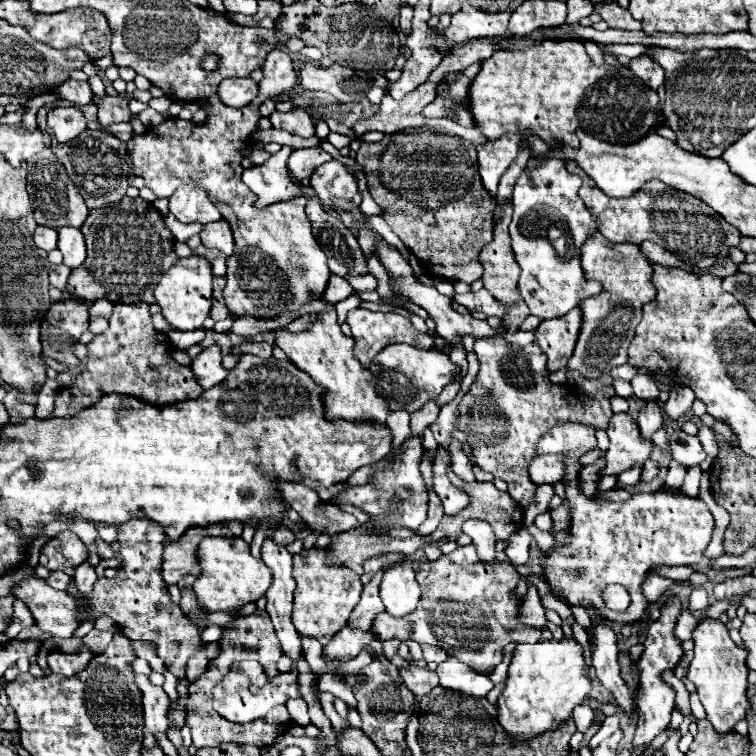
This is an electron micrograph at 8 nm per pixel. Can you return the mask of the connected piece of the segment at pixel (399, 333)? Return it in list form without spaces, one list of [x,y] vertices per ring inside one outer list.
[[[354,309],[348,313],[348,325],[354,333],[354,343],[356,343],[356,359],[368,367],[372,363],[372,357],[376,357],[376,353],[380,353],[380,349],[394,345],[394,343],[408,343],[412,347],[428,347],[432,349],[434,339],[430,333],[418,333],[408,317],[402,317],[398,313],[372,313],[368,309]]]

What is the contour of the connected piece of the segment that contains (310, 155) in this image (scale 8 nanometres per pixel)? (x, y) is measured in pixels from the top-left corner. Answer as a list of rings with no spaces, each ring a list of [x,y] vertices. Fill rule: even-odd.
[[[314,147],[314,149],[298,149],[288,159],[288,171],[292,173],[292,177],[296,181],[302,181],[302,179],[310,177],[316,167],[320,167],[322,163],[326,163],[330,159],[332,157],[324,149],[320,149],[320,147]]]

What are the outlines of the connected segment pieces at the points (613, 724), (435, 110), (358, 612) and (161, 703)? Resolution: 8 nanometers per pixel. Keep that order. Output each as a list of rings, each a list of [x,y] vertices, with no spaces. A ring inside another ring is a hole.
[[[606,717],[604,719],[604,723],[602,723],[602,727],[600,727],[600,731],[590,739],[590,749],[594,749],[602,739],[606,739],[610,733],[614,733],[616,729],[618,729],[620,725],[618,725],[618,717]]]
[[[450,73],[440,83],[436,101],[424,109],[424,115],[426,117],[448,117],[448,119],[456,119],[464,127],[474,127],[472,113],[468,113],[468,107],[464,107],[464,101],[458,103],[458,99],[464,97],[466,83],[472,83],[472,79],[460,73]]]
[[[384,569],[378,571],[378,573],[372,577],[372,581],[364,585],[364,589],[362,589],[362,599],[358,601],[356,609],[352,609],[352,617],[348,619],[348,625],[352,625],[354,629],[370,631],[374,617],[384,611],[384,605],[382,605],[380,595],[378,595],[378,585],[380,585],[382,573],[384,573]]]
[[[136,675],[136,687],[142,691],[142,711],[144,711],[144,731],[158,733],[168,729],[168,705],[170,699],[162,687],[150,683],[146,675]]]

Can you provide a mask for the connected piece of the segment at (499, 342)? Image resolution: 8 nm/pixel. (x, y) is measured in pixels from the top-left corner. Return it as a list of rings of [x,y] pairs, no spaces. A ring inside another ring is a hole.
[[[502,335],[496,337],[480,337],[474,341],[474,351],[480,359],[480,373],[476,381],[472,383],[470,391],[460,399],[458,409],[460,417],[456,423],[456,429],[466,433],[466,441],[472,449],[472,463],[478,465],[482,471],[492,473],[494,477],[502,479],[508,483],[508,493],[512,499],[520,505],[528,505],[534,497],[536,485],[528,477],[528,465],[536,457],[536,443],[540,437],[566,421],[576,421],[584,425],[594,425],[596,429],[606,429],[608,421],[612,417],[612,407],[610,407],[610,397],[616,395],[612,385],[604,385],[596,391],[594,397],[588,397],[586,393],[578,391],[572,385],[556,385],[548,379],[546,371],[546,357],[536,343],[530,343],[526,347],[508,343]]]

